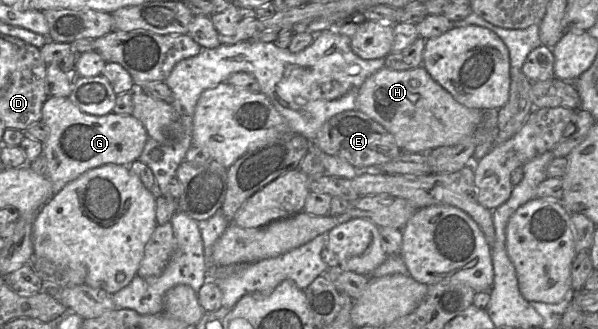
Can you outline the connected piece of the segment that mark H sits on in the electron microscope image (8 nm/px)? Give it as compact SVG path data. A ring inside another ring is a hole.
M422 65L408 70L384 66L370 75L359 90L356 110L381 124L393 135L401 152L408 153L428 153L438 147L456 145L479 128L484 118L484 110L468 108L456 101Z

